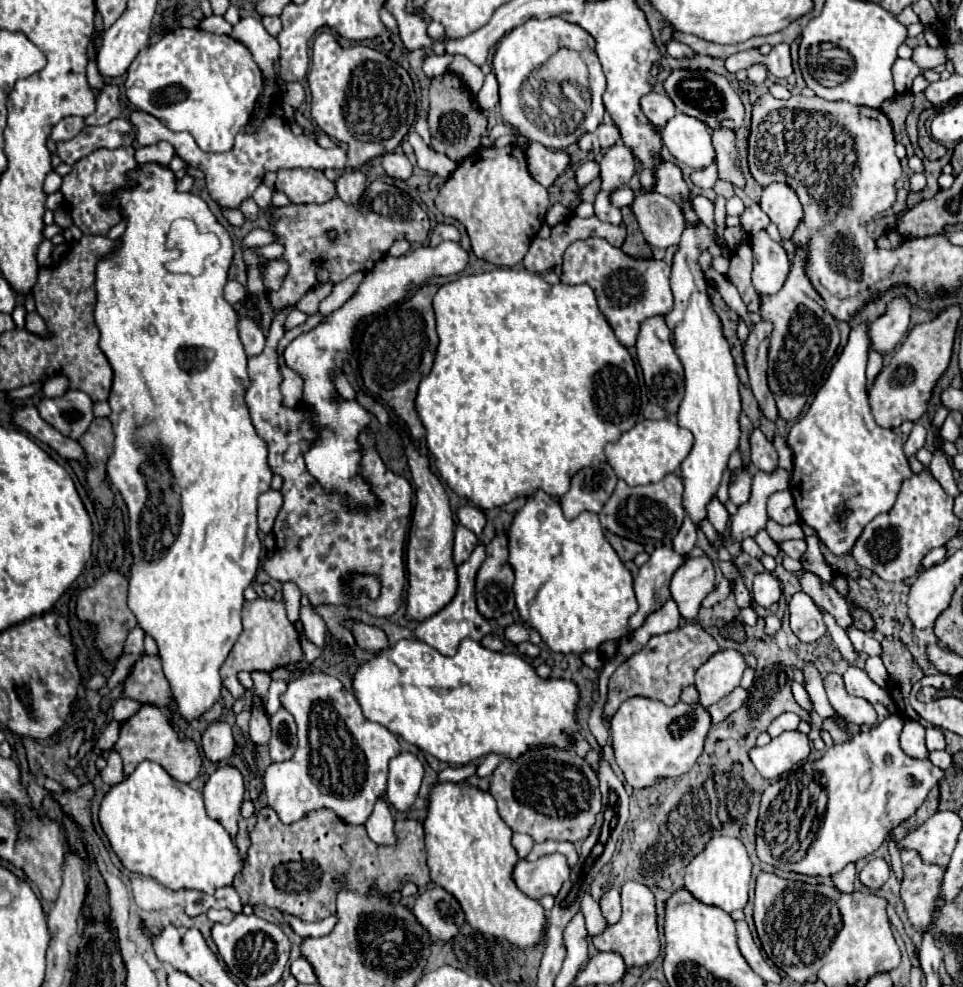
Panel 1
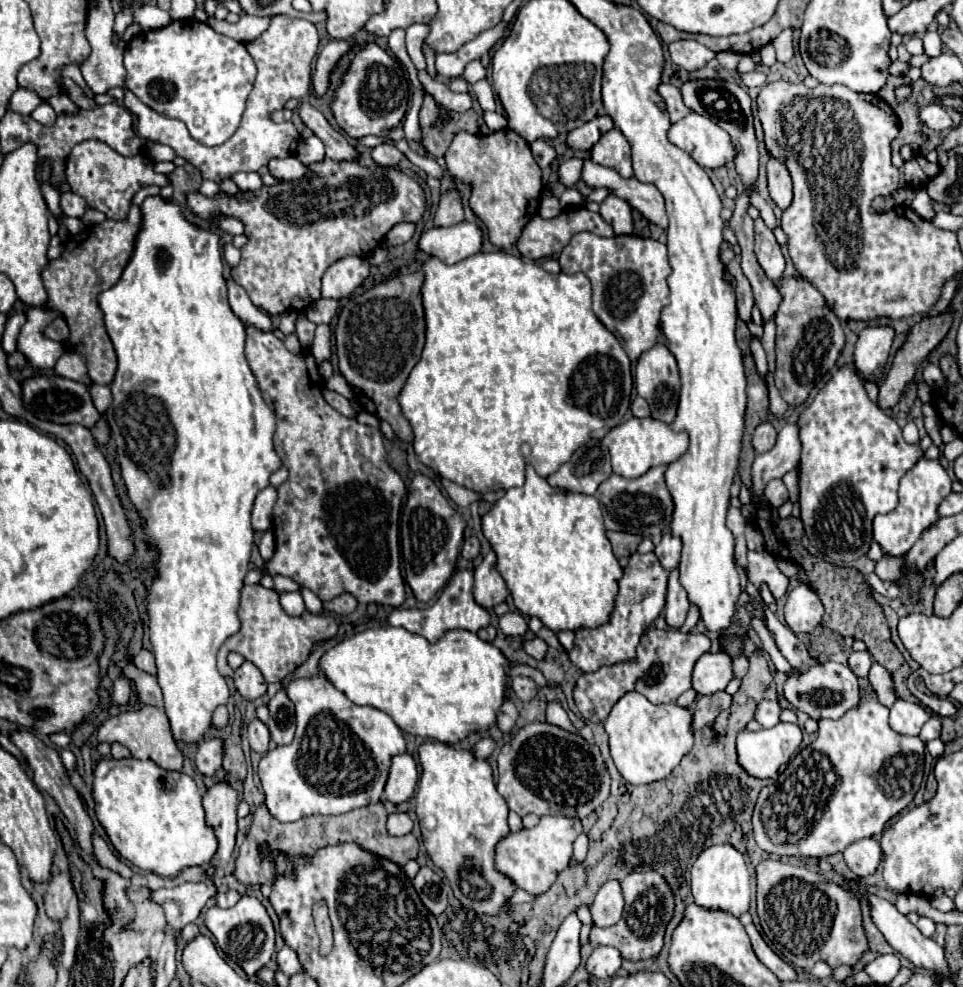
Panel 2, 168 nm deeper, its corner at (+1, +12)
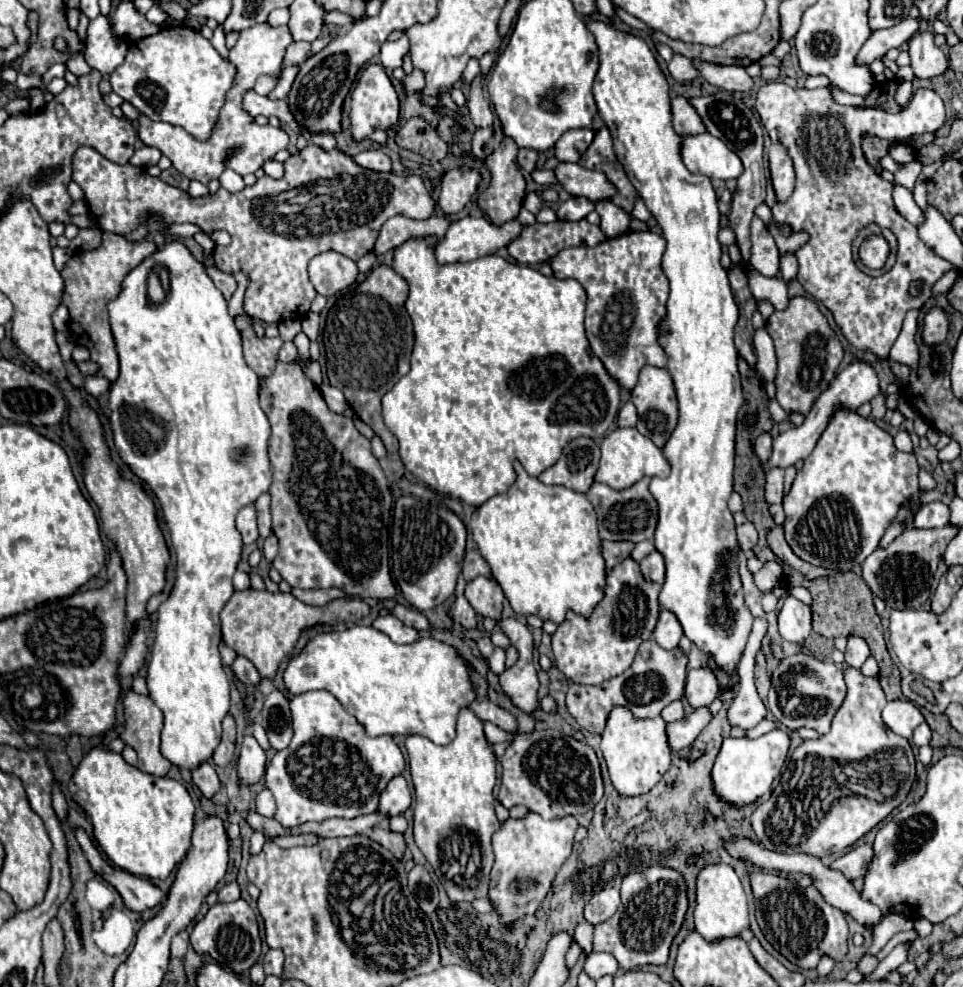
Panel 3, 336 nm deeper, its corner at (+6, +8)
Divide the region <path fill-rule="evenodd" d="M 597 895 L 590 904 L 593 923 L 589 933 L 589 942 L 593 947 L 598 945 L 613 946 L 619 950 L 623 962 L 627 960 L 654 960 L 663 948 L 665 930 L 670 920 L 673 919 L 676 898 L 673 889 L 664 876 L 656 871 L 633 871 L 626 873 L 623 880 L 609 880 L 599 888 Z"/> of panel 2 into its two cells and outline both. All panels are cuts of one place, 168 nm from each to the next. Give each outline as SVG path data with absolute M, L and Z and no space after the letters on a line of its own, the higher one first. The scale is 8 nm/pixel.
M633 871L626 873L620 886L624 898L624 910L619 922L609 927L592 925L589 942L593 947L598 945L613 946L619 950L623 962L627 960L654 960L663 948L665 930L673 919L676 898L673 889L664 876L656 871Z
M609 880L599 888L590 904L592 925L600 927L613 926L622 918L624 898L620 881Z

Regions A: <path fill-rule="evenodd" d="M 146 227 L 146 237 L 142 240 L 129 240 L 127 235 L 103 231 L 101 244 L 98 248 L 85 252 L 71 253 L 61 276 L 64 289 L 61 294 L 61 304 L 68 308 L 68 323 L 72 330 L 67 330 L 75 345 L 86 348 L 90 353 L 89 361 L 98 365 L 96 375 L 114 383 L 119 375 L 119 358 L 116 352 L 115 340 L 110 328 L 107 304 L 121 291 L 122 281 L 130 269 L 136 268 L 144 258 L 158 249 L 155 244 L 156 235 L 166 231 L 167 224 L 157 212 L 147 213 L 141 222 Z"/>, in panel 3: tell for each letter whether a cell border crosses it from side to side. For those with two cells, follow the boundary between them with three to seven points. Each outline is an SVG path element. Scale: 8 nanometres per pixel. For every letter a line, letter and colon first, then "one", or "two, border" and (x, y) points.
A: one

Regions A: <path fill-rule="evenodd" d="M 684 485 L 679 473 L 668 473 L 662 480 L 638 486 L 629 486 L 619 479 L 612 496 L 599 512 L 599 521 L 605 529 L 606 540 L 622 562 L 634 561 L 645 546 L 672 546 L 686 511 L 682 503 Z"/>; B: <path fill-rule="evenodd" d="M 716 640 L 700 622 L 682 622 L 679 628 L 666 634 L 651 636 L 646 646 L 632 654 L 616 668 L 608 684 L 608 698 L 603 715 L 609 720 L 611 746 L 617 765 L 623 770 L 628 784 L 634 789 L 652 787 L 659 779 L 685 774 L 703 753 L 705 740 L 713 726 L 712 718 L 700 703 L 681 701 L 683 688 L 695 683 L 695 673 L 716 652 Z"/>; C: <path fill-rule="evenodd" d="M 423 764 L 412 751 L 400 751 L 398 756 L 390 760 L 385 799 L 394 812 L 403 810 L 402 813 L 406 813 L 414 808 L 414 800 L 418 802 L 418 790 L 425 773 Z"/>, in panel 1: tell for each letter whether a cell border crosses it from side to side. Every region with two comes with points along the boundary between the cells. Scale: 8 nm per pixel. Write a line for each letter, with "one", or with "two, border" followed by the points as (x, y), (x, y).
A: two, border (605, 529), (639, 542), (644, 546)
B: two, border (680, 701), (667, 705), (644, 695), (631, 695), (609, 719)
C: one

